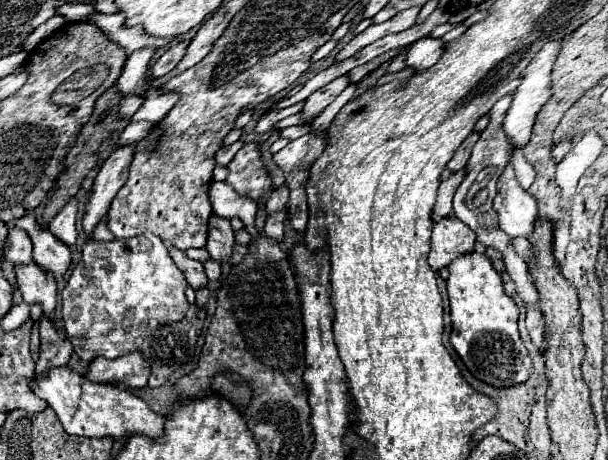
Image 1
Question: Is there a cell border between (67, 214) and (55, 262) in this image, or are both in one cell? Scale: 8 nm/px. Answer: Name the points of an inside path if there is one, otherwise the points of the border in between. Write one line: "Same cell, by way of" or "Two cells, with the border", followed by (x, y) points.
Two cells, with the border (48, 227), (57, 239), (60, 239), (69, 247)

